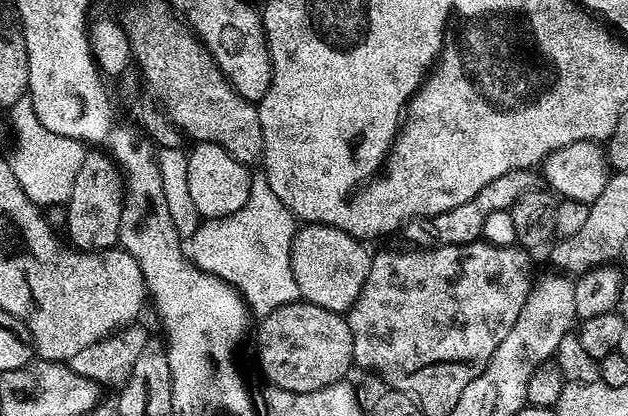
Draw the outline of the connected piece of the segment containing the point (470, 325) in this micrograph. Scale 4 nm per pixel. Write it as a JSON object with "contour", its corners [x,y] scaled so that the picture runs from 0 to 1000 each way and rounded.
{"contour":[[[756,577],[752,587],[697,589],[686,601],[670,606],[607,606],[592,618],[589,654],[584,659],[581,685],[572,707],[568,724],[553,748],[556,791],[559,793],[559,822],[562,825],[562,870],[572,887],[583,885],[618,921],[624,940],[637,942],[637,925],[645,921],[642,904],[661,904],[667,889],[680,889],[683,875],[710,875],[720,887],[734,887],[742,899],[761,904],[775,880],[779,863],[788,851],[795,822],[807,813],[814,784],[820,784],[820,764],[826,764],[826,745],[833,745],[836,721],[842,712],[842,697],[852,680],[849,663],[849,625],[841,603],[828,591],[785,591],[771,577]]]}

